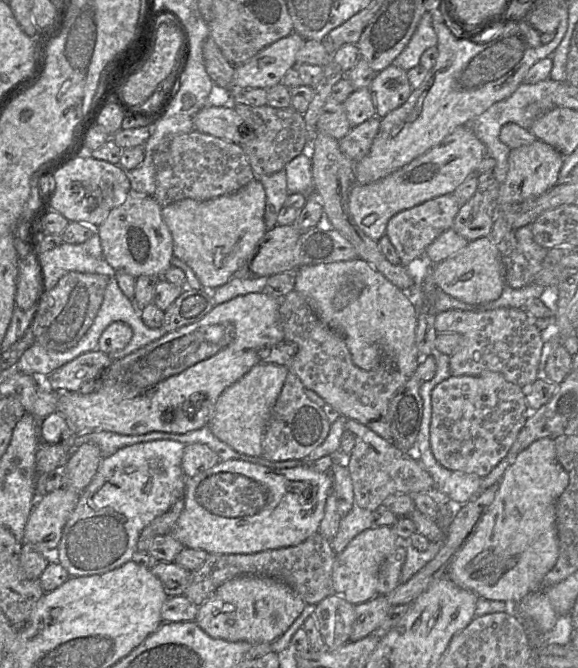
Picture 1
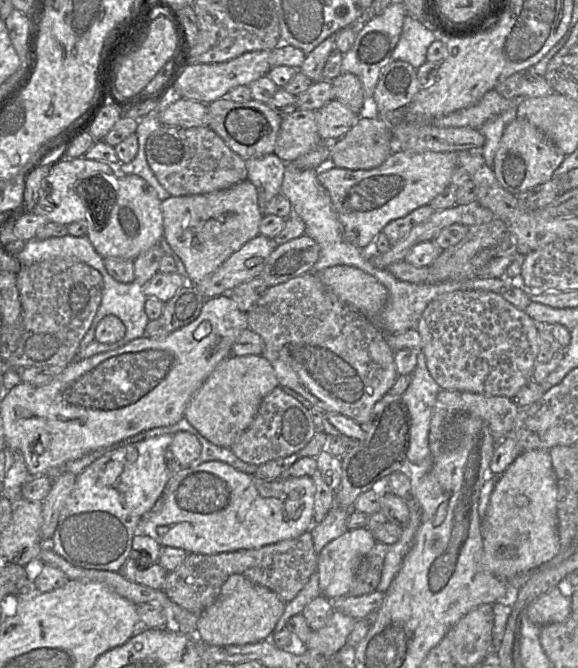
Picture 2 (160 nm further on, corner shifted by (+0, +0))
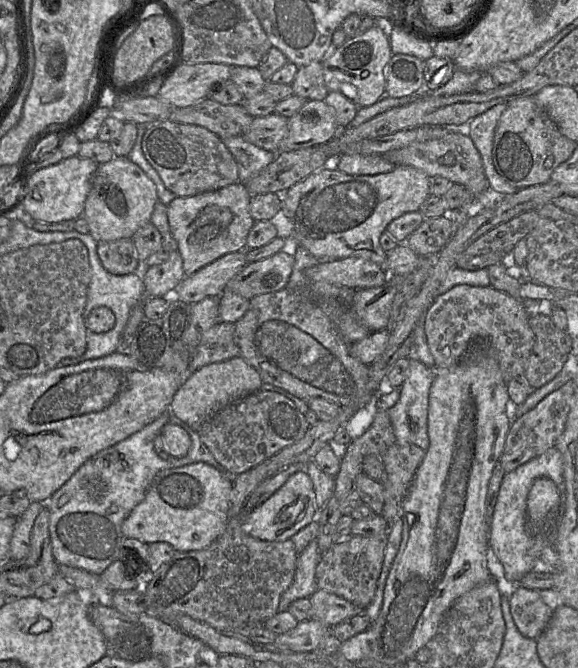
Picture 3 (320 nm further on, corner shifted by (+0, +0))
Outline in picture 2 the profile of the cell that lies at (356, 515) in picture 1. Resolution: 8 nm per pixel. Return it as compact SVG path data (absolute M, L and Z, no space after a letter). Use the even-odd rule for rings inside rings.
M333 506L324 520L320 523L314 523L309 531L311 532L314 549L317 554L332 540L338 538L346 531L347 519L353 509L344 509Z

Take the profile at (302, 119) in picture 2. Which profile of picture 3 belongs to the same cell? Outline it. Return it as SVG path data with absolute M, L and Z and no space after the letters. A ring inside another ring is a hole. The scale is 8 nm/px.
M277 114L255 117L243 136L257 147L277 155L281 141L288 134L288 119Z

